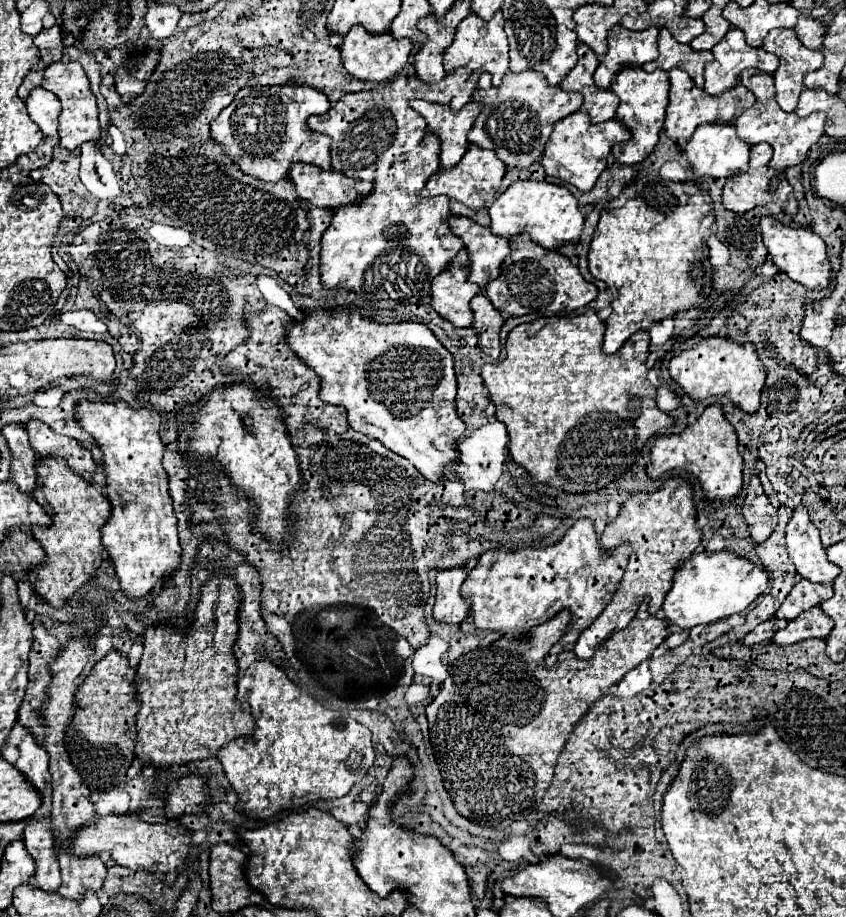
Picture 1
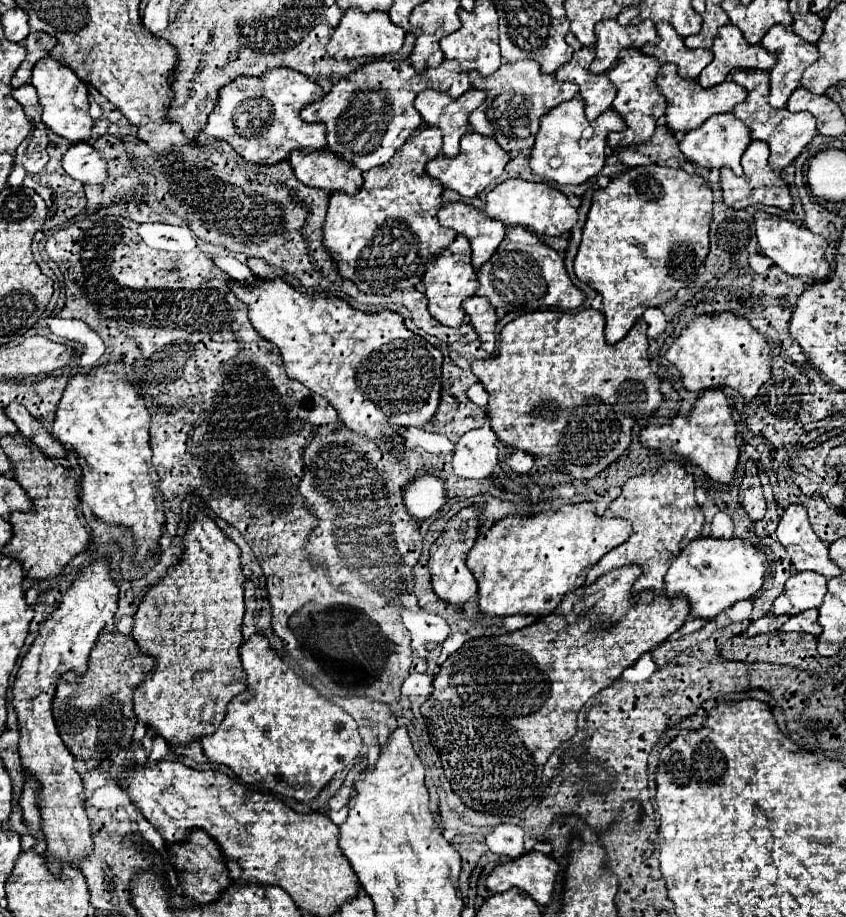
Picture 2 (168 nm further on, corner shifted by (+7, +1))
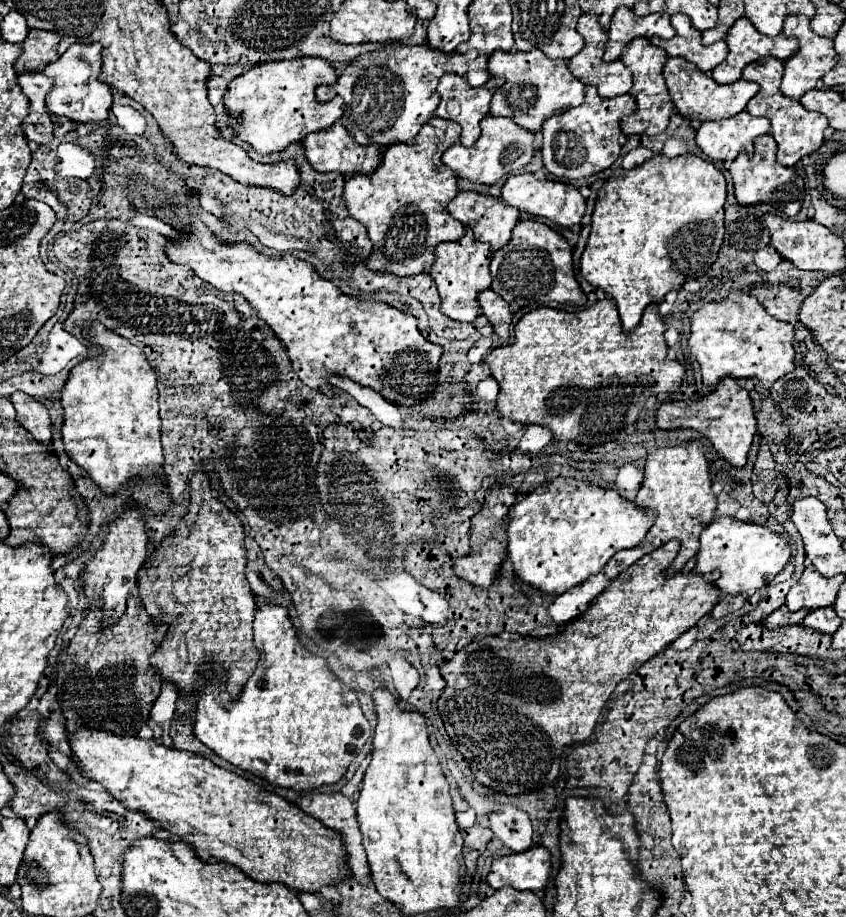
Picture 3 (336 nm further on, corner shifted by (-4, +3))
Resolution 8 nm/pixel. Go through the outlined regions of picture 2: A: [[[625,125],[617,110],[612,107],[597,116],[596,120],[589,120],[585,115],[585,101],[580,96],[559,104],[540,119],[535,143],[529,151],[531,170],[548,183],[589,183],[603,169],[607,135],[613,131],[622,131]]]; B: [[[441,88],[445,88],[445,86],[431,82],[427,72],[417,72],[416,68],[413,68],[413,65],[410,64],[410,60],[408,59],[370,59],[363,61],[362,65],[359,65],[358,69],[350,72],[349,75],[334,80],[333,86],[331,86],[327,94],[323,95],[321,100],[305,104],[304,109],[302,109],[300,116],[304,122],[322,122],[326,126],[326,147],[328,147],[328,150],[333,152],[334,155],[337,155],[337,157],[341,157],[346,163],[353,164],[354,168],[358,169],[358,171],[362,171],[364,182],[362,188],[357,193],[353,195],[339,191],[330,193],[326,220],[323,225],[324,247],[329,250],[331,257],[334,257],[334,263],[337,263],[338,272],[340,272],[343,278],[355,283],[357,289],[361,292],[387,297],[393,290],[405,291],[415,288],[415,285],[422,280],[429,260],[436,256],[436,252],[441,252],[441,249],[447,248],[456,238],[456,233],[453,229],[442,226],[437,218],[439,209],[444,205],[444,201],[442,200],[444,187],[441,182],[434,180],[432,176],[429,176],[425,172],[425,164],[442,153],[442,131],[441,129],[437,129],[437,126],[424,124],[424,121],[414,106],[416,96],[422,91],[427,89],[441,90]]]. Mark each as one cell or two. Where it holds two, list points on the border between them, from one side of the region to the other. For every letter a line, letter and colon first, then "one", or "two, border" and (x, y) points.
A: one
B: two, border (423, 124), (404, 142), (387, 163), (362, 171)

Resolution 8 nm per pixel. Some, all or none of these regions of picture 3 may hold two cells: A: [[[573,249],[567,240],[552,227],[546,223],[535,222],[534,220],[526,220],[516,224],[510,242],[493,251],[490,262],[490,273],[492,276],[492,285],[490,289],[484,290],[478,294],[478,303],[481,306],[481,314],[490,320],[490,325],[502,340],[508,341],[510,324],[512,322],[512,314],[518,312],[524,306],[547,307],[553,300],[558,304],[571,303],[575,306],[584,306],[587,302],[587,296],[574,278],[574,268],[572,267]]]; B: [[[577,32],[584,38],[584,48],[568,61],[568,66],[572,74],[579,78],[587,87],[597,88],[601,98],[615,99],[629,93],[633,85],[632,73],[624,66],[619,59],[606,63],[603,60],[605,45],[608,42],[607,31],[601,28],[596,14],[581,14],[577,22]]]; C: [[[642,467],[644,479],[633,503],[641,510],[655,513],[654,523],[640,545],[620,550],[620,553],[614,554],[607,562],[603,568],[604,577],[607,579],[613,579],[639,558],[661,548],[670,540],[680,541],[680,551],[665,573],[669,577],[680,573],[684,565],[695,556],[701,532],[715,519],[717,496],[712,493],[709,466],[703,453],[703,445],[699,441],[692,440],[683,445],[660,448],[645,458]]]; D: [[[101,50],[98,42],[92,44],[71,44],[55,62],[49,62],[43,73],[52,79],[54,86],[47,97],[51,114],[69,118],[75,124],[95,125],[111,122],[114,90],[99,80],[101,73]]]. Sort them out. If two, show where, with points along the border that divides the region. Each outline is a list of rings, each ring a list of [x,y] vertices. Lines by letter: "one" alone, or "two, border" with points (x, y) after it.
A: two, border (490, 289), (495, 291), (508, 304), (509, 310), (512, 313)
B: one
C: one
D: one

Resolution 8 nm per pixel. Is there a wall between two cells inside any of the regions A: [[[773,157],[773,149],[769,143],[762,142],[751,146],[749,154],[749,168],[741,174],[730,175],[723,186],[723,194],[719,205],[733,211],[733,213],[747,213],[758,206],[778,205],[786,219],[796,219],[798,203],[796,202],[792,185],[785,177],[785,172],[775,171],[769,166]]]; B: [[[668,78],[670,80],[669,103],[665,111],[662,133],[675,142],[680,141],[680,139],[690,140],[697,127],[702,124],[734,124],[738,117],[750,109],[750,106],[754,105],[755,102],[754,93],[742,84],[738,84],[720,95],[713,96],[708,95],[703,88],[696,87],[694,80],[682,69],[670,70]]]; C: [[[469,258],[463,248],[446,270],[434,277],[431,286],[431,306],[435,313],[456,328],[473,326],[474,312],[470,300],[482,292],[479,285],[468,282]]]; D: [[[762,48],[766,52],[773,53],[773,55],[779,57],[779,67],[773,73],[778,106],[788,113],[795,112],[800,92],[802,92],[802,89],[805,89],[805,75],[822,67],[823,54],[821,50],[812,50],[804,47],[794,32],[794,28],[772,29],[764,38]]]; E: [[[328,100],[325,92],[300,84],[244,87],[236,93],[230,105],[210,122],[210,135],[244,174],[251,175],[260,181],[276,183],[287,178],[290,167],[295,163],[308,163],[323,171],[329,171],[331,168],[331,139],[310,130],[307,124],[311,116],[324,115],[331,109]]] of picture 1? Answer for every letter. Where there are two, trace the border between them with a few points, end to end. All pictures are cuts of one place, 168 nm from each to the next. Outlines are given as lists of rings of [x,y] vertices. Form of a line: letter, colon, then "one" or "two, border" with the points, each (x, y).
A: one
B: one
C: one
D: one
E: one

